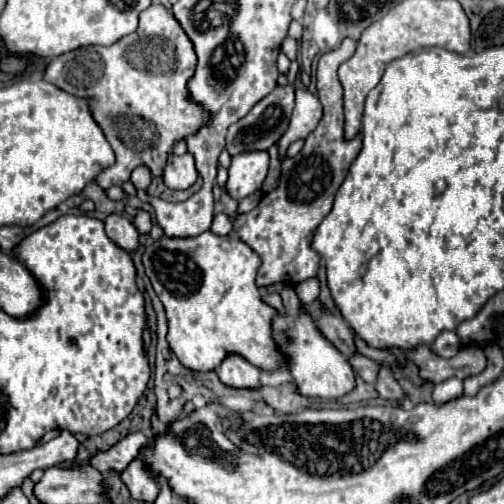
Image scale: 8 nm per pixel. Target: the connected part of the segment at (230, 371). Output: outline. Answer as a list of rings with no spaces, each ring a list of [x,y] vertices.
[[[238,354],[226,356],[226,360],[222,360],[222,364],[216,368],[216,374],[226,386],[234,386],[234,388],[258,388],[260,386],[260,380],[258,380],[260,370]]]

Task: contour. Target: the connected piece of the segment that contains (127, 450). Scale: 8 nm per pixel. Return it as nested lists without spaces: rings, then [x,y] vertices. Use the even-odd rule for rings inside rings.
[[[134,432],[134,434],[128,434],[124,436],[120,442],[116,442],[112,448],[108,450],[98,450],[96,454],[90,456],[90,464],[100,470],[100,472],[106,472],[110,468],[114,470],[124,470],[128,466],[130,460],[138,458],[140,454],[140,448],[144,448],[150,440],[142,434],[142,432]]]

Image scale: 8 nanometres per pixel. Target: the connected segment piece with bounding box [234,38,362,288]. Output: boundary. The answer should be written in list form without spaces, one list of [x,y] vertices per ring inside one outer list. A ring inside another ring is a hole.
[[[346,38],[338,48],[326,52],[318,60],[316,88],[318,98],[324,106],[324,116],[320,124],[308,134],[304,148],[294,158],[282,160],[278,188],[268,192],[254,210],[238,214],[234,218],[234,232],[242,242],[246,242],[262,260],[256,276],[256,284],[300,284],[314,278],[318,272],[320,256],[312,250],[312,236],[324,216],[330,212],[334,194],[338,192],[342,180],[348,174],[350,164],[360,152],[362,134],[352,140],[344,140],[344,114],[342,114],[342,84],[338,80],[338,66],[346,62],[356,50],[356,42]],[[284,178],[284,180],[282,180]]]

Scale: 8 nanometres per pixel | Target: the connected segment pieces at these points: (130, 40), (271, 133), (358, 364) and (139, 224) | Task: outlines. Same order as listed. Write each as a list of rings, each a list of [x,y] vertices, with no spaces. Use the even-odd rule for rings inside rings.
[[[154,2],[150,8],[146,8],[146,12],[140,12],[138,20],[140,20],[138,30],[120,38],[116,44],[86,46],[86,48],[66,52],[50,60],[44,70],[44,80],[50,80],[50,84],[54,84],[56,88],[62,88],[64,92],[70,92],[72,96],[88,100],[90,114],[94,116],[96,124],[102,128],[106,140],[110,142],[116,154],[116,164],[110,168],[104,168],[94,178],[94,182],[100,184],[102,188],[122,186],[126,180],[130,180],[130,172],[142,164],[152,170],[152,176],[162,176],[162,168],[166,166],[168,154],[172,152],[174,142],[178,138],[186,138],[194,134],[208,120],[208,114],[202,110],[202,106],[188,102],[186,98],[186,82],[194,74],[196,54],[182,26],[160,2]]]
[[[276,86],[266,98],[262,98],[244,118],[234,122],[226,134],[226,150],[234,156],[240,152],[254,152],[254,150],[268,150],[272,144],[280,140],[286,132],[290,116],[294,108],[294,86]]]
[[[356,354],[356,356],[350,358],[350,364],[352,364],[354,372],[356,372],[364,382],[376,382],[376,378],[378,378],[378,368],[380,368],[378,362],[374,362],[374,360],[370,360],[370,358],[362,356],[362,354]]]
[[[140,210],[133,219],[140,235],[149,234],[152,228],[152,222],[147,212]]]

